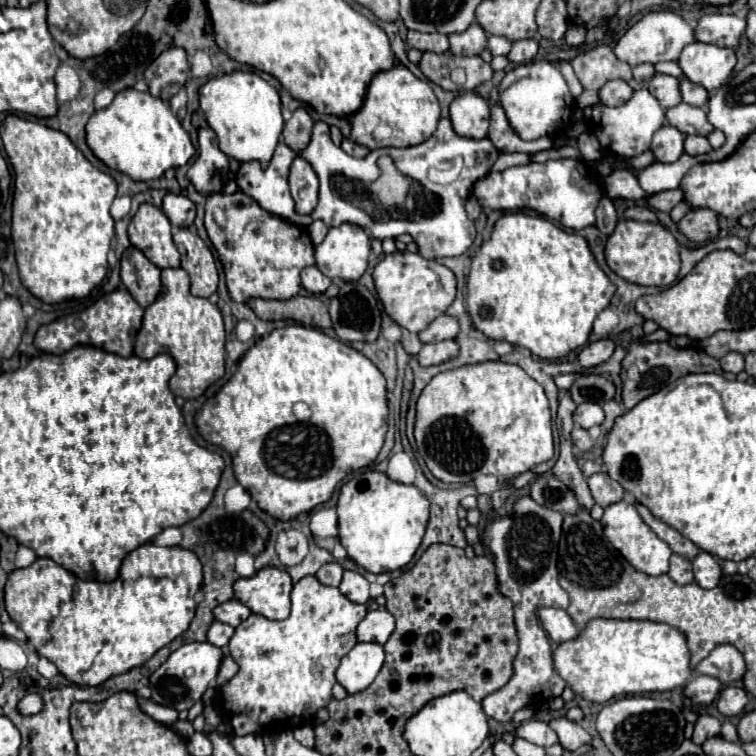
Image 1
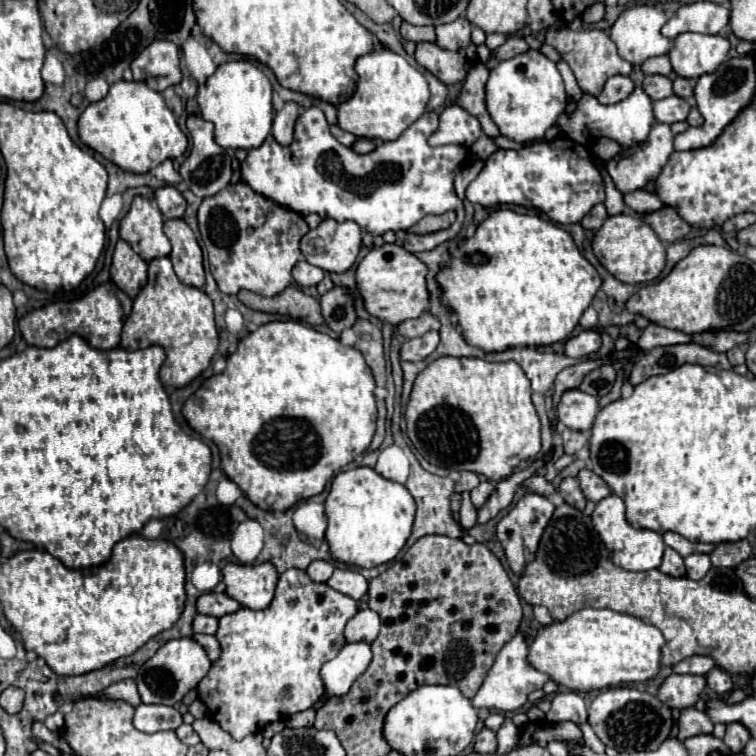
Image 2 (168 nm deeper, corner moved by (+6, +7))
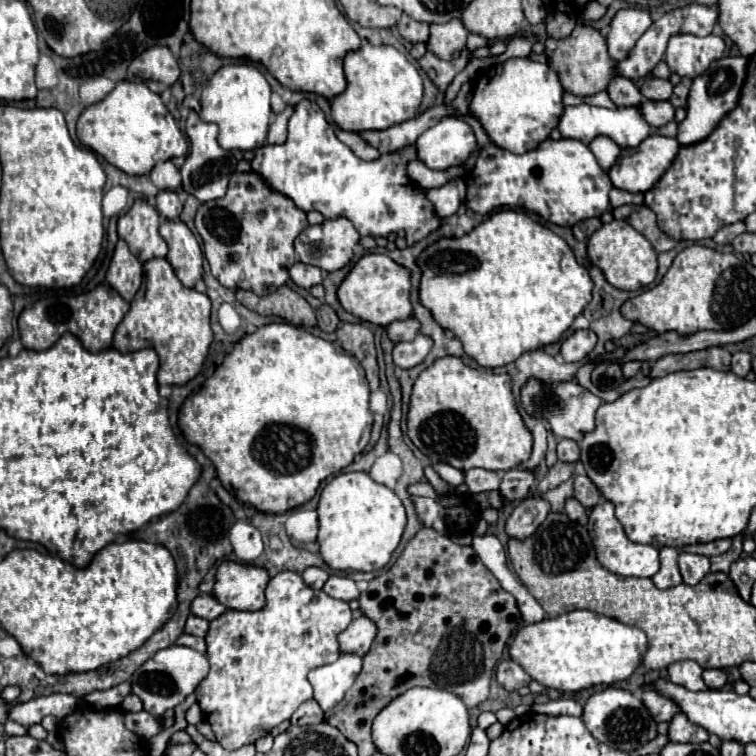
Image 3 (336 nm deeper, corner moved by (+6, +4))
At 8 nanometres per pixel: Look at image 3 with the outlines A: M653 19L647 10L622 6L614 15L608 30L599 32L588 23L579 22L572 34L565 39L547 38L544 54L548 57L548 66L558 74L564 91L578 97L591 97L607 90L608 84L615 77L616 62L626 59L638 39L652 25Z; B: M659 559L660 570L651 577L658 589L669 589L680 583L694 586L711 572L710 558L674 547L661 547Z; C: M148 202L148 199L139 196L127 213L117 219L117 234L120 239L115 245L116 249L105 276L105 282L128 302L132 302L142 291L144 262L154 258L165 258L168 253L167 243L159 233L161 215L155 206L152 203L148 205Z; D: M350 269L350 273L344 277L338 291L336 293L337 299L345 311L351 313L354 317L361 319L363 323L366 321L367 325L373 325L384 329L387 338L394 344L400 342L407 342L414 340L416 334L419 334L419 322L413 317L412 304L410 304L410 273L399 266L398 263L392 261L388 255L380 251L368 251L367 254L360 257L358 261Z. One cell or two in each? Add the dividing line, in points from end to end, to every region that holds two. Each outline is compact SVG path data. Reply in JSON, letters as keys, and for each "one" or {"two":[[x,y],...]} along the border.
{"A":{"two":[[604,33],[607,53],[615,62]]},"B":{"two":[[679,550],[677,566],[683,582]]},"C":{"two":[[120,239],[122,238],[126,242],[129,250],[143,263]]},"D":{"two":[[412,317],[409,316],[403,320],[395,320],[384,329]]}}

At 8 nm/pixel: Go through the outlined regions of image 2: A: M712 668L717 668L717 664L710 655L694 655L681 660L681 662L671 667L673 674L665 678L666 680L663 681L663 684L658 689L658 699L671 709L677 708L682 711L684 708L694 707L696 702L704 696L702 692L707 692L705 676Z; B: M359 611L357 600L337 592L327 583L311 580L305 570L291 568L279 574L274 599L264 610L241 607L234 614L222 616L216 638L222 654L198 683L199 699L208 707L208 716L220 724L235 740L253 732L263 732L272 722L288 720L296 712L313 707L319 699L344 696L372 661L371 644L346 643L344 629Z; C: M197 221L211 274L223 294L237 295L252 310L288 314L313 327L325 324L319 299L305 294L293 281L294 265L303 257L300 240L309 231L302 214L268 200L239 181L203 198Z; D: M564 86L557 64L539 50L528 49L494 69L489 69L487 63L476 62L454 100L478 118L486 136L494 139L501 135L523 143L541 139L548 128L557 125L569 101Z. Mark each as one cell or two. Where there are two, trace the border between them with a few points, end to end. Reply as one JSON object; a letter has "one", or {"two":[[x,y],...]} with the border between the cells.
{"A":{"two":[[673,673],[693,673],[704,676]]},"B":{"two":[[346,643],[336,655],[321,666],[320,675],[324,687],[321,698]]},"C":{"two":[[293,284],[288,285],[276,295],[271,296],[261,295],[245,288],[237,295]]},"D":{"two":[[490,69],[485,82],[485,105],[489,116],[501,134]]}}

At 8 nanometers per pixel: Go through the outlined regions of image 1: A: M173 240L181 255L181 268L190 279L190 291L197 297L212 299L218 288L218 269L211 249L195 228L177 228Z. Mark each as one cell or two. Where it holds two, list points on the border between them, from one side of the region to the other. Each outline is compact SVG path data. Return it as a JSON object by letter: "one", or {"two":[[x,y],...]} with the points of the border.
{"A":"one"}

